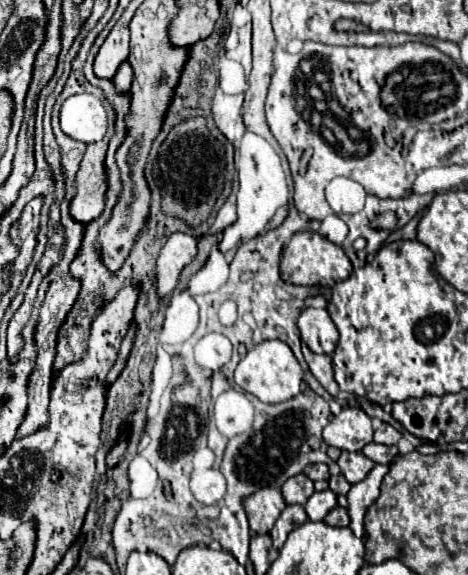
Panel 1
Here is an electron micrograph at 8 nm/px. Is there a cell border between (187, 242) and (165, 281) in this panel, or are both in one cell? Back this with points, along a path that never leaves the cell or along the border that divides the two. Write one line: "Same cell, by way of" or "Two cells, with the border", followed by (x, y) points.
Same cell, by way of (168, 257)

